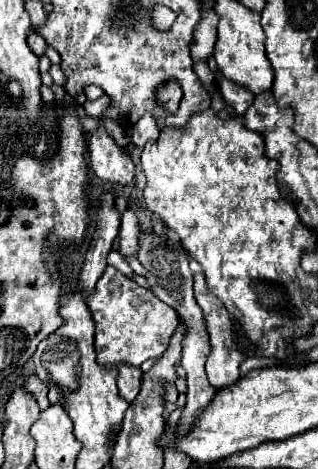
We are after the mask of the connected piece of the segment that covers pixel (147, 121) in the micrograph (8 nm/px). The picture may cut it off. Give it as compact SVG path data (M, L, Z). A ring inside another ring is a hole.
M145 112L145 114L137 120L137 124L131 128L131 134L133 134L131 142L133 142L135 146L139 146L139 148L143 148L147 140L157 140L159 128L157 128L157 120L153 118L153 114Z

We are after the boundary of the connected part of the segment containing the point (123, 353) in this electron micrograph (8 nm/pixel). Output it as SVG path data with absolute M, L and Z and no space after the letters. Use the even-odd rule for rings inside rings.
M107 266L99 278L95 292L87 298L87 306L95 322L95 352L101 366L141 366L149 358L159 358L179 324L179 316L171 306L113 266Z

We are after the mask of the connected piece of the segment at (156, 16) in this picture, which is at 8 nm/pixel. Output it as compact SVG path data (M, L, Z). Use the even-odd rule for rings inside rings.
M157 6L157 8L153 10L151 22L153 22L153 26L159 28L159 30L169 30L169 28L173 26L173 22L175 22L175 14L173 14L169 8L165 8L165 6Z

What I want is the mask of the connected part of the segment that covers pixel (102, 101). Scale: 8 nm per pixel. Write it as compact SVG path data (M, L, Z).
M104 94L94 101L86 101L83 106L89 116L98 117L109 109L110 102L110 98Z

